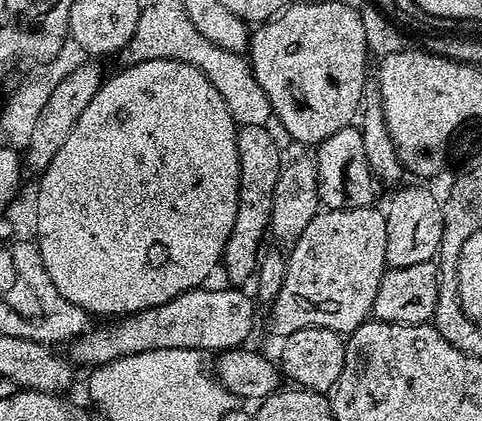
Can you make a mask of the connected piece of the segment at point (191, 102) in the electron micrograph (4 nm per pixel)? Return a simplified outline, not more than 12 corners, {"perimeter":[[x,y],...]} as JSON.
{"perimeter":[[174,59],[107,76],[39,172],[36,248],[93,316],[205,286],[238,124]]}

